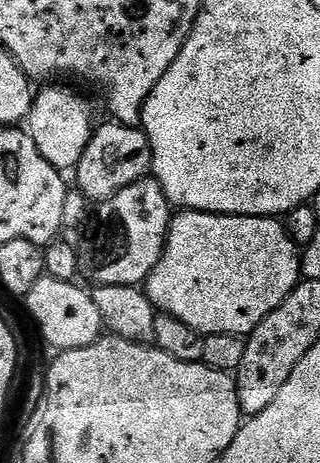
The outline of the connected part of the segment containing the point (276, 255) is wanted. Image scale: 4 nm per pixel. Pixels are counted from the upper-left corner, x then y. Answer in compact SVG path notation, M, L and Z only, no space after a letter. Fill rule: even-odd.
M183 210L172 219L170 228L167 229L167 244L163 248L161 258L157 262L155 269L148 274L145 281L145 291L147 297L153 302L153 306L165 316L172 316L185 326L193 326L204 336L216 336L217 334L233 334L244 338L250 336L251 331L259 325L289 294L298 286L301 279L301 252L295 243L289 238L286 227L278 219L269 216L218 216L216 212L193 212Z

